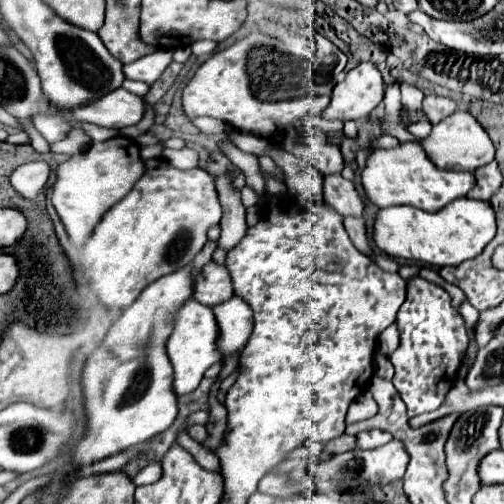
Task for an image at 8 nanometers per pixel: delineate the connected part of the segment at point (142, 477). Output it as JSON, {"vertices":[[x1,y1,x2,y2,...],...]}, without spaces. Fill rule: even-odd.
{"vertices":[[151,463,151,465,147,465,145,469,141,469,135,477,131,477,131,481,133,481,135,485,147,485,147,483,157,481,159,477,161,477,161,467,159,467,159,463]]}

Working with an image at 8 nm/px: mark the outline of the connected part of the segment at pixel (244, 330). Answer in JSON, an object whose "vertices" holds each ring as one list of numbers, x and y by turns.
{"vertices":[[233,295,229,301,213,307,213,313,219,323,219,349,223,359,241,353,253,329,253,311,245,299]]}

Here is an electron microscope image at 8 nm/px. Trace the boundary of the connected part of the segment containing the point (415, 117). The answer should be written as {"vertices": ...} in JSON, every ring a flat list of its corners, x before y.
{"vertices":[[401,107,401,123,407,127,407,125,411,125,411,123,417,123,417,121,423,121,423,119,427,119,425,117,425,113,419,109,419,111,409,111,409,109,403,109]]}

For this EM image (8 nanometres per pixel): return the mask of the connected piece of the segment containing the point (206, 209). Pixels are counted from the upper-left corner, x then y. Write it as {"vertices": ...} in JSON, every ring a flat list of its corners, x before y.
{"vertices":[[163,157,145,159,143,163,145,163,145,173,139,177,133,189,119,203,115,203,105,213,105,217,101,217,97,229,93,231,93,235,89,237,87,245,81,251,83,267,91,291,101,299,103,305,109,307,131,305,149,283,177,269,187,267,193,261,193,257,203,249,205,231,211,225,217,225,223,215,215,191,215,179,205,169,195,167,181,171,173,167,169,161,163,161]]}

